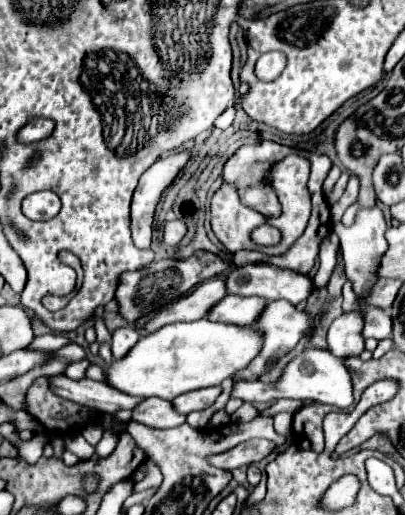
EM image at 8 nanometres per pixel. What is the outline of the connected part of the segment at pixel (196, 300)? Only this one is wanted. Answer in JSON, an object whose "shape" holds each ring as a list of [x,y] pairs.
{"shape":[[[214,277],[200,283],[190,295],[180,297],[170,307],[162,307],[146,325],[146,333],[154,333],[156,329],[176,323],[176,321],[196,321],[202,319],[212,305],[216,305],[226,295],[224,277]]]}

